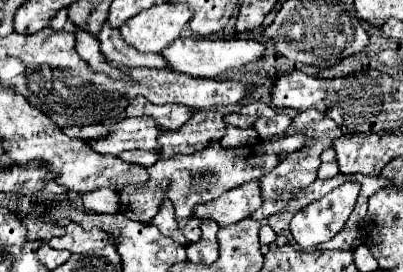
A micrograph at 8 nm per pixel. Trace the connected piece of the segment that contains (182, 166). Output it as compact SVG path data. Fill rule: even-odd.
M286 135L276 141L238 149L222 149L222 145L214 141L204 151L198 151L194 155L174 155L170 159L158 159L158 163L148 169L150 181L146 185L128 185L126 189L122 189L120 211L126 213L126 217L130 217L132 221L150 223L156 217L162 201L170 199L176 209L178 227L186 241L188 243L200 241L200 219L194 217L194 205L214 201L222 193L234 189L236 185L260 179L262 175L270 173L286 155L302 149L304 145L306 137L302 135Z

